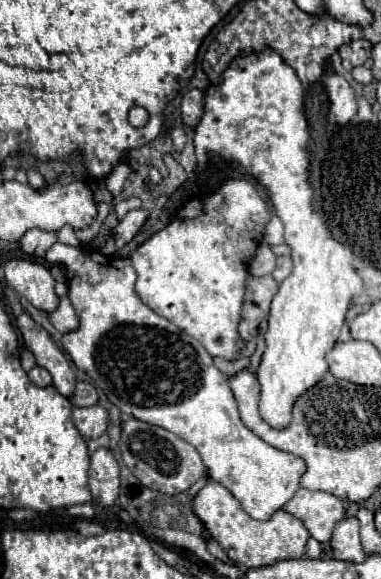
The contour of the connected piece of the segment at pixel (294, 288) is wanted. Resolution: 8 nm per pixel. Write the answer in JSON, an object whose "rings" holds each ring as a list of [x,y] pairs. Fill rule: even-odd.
{"rings":[[[266,48],[266,50],[260,52],[260,54],[250,54],[250,56],[246,56],[246,58],[236,58],[236,60],[228,66],[228,70],[222,74],[222,84],[212,84],[212,86],[206,90],[204,102],[206,102],[206,104],[204,104],[204,116],[202,116],[200,124],[198,124],[198,128],[194,130],[194,146],[196,146],[196,160],[198,160],[198,166],[195,168],[196,172],[202,172],[202,170],[204,170],[204,164],[208,162],[208,156],[206,156],[206,150],[208,150],[208,152],[218,152],[218,154],[220,154],[222,158],[226,158],[226,160],[234,160],[234,162],[242,164],[252,176],[260,178],[260,182],[268,188],[270,200],[272,200],[272,204],[274,204],[274,208],[276,208],[276,214],[280,216],[280,220],[282,220],[282,224],[284,224],[284,238],[286,238],[286,244],[292,248],[294,270],[292,270],[292,274],[278,286],[278,292],[276,292],[276,296],[272,298],[270,314],[268,314],[268,330],[266,330],[266,334],[264,334],[266,350],[264,350],[264,354],[262,354],[262,358],[260,358],[260,366],[258,366],[258,370],[256,370],[256,376],[258,376],[258,382],[260,382],[260,404],[258,404],[260,416],[262,416],[262,420],[264,420],[266,424],[270,424],[272,428],[284,430],[284,428],[288,428],[290,422],[292,422],[292,406],[294,406],[294,402],[296,402],[308,388],[312,388],[314,384],[318,384],[318,382],[328,374],[326,354],[334,348],[336,338],[338,338],[338,334],[340,334],[340,328],[342,328],[342,324],[344,324],[346,312],[348,312],[348,308],[350,308],[350,304],[352,304],[352,298],[358,296],[358,294],[362,292],[364,284],[362,284],[362,278],[360,278],[360,276],[356,274],[356,270],[352,268],[352,258],[354,258],[352,250],[350,250],[348,246],[344,246],[344,244],[332,240],[332,236],[330,236],[330,232],[328,232],[324,220],[312,210],[312,186],[308,184],[308,176],[310,176],[310,172],[308,172],[310,154],[306,152],[310,134],[308,134],[308,124],[306,124],[306,118],[304,118],[304,112],[302,112],[302,106],[304,106],[304,86],[298,82],[296,72],[294,72],[290,66],[286,66],[286,64],[282,62],[282,58],[280,58],[274,50]]]}

